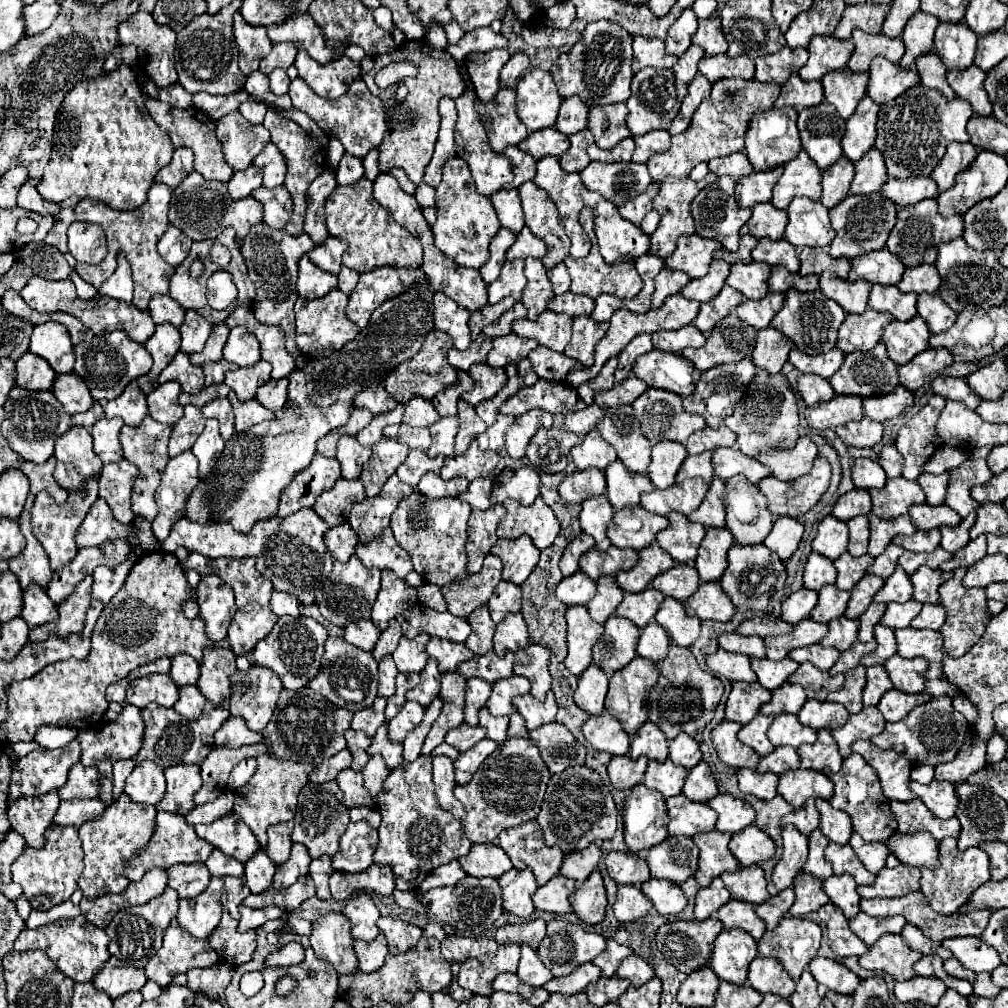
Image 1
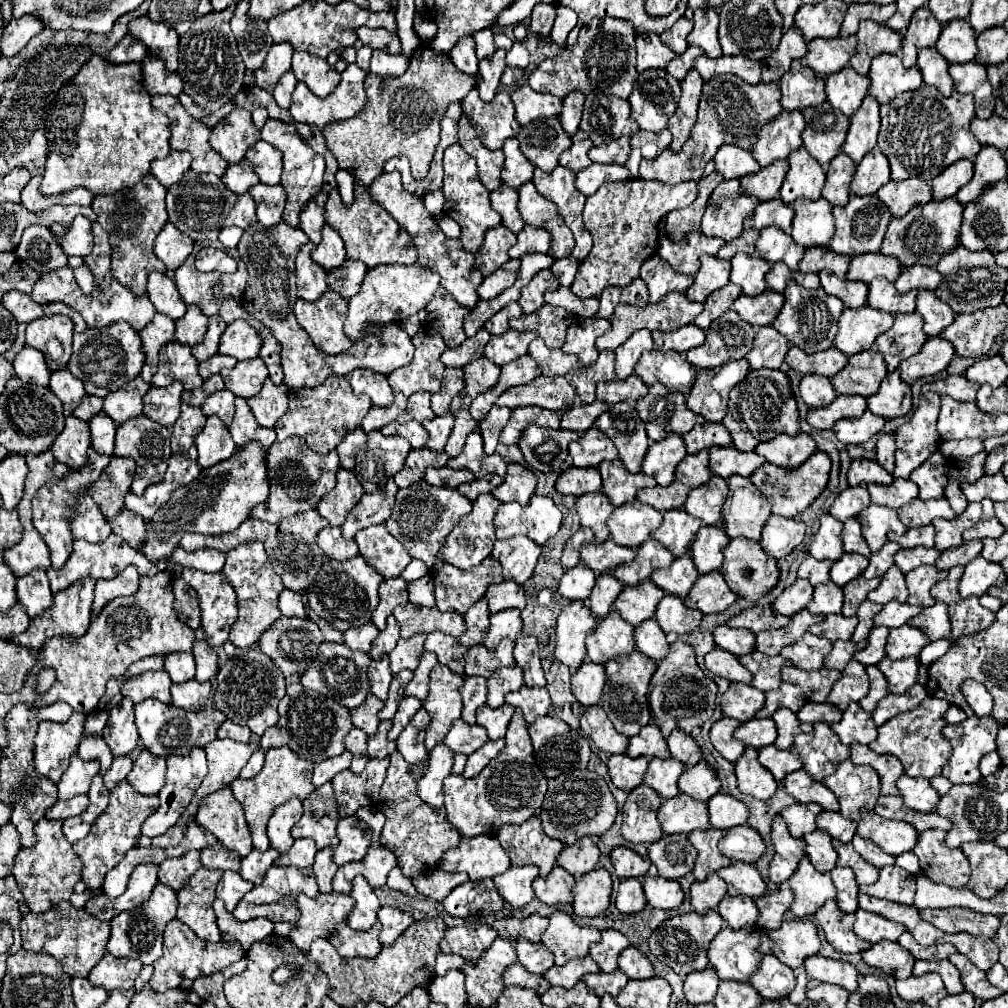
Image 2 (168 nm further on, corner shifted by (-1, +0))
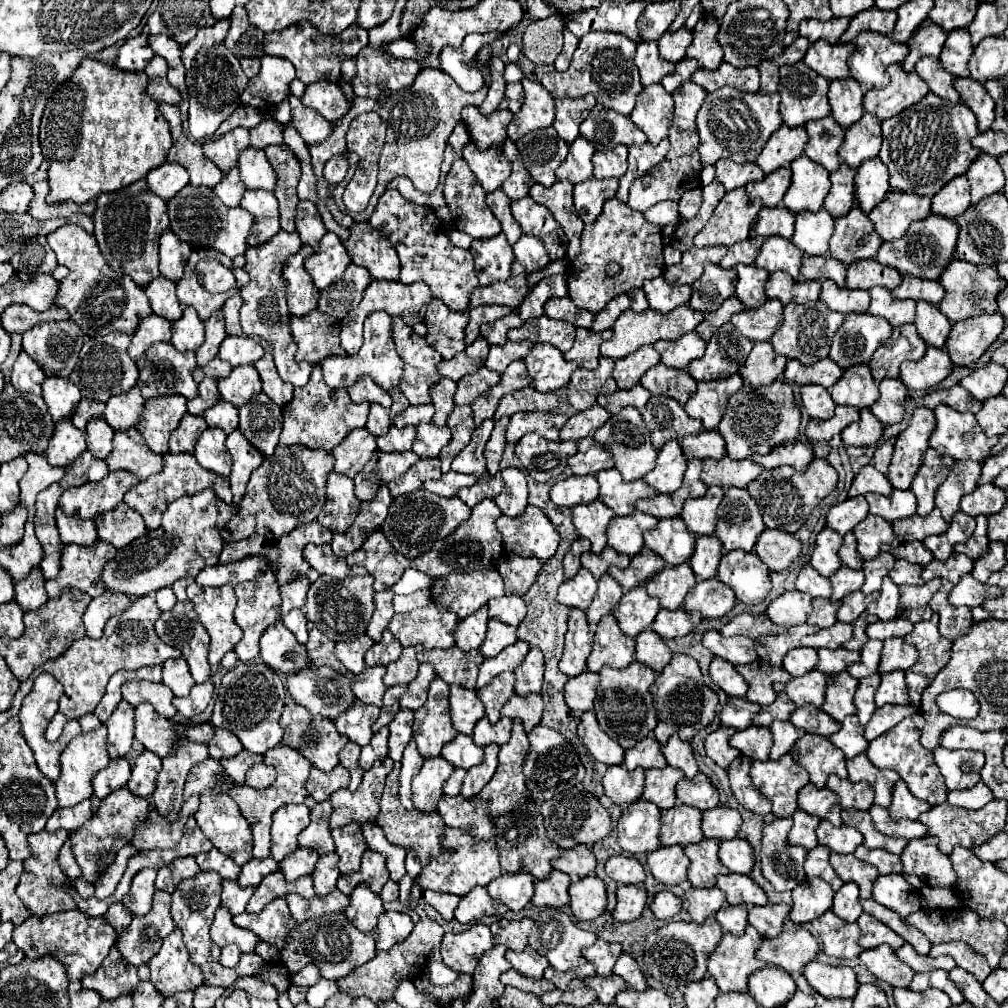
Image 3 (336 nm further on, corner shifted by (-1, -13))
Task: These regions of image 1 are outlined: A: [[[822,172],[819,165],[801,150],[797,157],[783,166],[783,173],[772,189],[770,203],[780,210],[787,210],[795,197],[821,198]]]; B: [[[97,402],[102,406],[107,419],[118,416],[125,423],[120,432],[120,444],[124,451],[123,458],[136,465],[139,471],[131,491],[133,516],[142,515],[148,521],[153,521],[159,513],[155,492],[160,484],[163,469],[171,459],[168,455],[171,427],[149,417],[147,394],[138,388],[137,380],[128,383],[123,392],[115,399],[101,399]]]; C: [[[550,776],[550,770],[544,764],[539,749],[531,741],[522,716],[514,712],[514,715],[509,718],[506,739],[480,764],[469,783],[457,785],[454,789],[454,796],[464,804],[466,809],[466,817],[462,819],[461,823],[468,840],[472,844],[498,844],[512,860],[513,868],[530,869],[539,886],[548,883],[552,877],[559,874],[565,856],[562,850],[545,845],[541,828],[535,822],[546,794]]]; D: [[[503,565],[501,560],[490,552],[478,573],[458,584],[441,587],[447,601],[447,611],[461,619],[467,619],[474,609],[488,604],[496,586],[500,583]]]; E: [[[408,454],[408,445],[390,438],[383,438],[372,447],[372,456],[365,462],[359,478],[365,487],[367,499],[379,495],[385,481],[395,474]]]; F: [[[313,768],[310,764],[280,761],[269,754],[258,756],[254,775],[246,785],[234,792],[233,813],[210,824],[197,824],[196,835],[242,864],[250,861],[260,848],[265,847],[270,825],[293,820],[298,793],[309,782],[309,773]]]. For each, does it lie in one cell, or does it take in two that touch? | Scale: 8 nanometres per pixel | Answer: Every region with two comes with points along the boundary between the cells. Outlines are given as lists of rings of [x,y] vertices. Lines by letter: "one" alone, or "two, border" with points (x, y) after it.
A: one
B: two, border (148, 416), (135, 426), (124, 424)
C: two, border (534, 820), (527, 820), (515, 826), (504, 828), (497, 835), (496, 842)
D: one
E: one
F: two, border (233, 811), (251, 830), (260, 847)

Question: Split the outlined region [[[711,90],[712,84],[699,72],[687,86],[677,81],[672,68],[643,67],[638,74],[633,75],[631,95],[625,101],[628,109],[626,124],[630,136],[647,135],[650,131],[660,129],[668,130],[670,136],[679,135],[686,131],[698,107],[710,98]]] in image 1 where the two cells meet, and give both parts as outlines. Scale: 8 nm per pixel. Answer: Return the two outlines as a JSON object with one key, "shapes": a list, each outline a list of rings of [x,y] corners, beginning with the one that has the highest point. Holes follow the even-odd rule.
{"shapes":[[[[643,67],[638,74],[633,75],[631,82],[631,95],[626,102],[628,116],[626,124],[630,136],[647,135],[654,130],[668,130],[672,120],[678,116],[684,96],[688,94],[688,87],[677,78],[670,69],[656,67]]],[[[699,72],[687,87],[688,94],[684,96],[678,116],[672,120],[668,129],[670,136],[679,135],[679,133],[686,131],[698,107],[700,107],[706,99],[710,98],[712,84]]]]}

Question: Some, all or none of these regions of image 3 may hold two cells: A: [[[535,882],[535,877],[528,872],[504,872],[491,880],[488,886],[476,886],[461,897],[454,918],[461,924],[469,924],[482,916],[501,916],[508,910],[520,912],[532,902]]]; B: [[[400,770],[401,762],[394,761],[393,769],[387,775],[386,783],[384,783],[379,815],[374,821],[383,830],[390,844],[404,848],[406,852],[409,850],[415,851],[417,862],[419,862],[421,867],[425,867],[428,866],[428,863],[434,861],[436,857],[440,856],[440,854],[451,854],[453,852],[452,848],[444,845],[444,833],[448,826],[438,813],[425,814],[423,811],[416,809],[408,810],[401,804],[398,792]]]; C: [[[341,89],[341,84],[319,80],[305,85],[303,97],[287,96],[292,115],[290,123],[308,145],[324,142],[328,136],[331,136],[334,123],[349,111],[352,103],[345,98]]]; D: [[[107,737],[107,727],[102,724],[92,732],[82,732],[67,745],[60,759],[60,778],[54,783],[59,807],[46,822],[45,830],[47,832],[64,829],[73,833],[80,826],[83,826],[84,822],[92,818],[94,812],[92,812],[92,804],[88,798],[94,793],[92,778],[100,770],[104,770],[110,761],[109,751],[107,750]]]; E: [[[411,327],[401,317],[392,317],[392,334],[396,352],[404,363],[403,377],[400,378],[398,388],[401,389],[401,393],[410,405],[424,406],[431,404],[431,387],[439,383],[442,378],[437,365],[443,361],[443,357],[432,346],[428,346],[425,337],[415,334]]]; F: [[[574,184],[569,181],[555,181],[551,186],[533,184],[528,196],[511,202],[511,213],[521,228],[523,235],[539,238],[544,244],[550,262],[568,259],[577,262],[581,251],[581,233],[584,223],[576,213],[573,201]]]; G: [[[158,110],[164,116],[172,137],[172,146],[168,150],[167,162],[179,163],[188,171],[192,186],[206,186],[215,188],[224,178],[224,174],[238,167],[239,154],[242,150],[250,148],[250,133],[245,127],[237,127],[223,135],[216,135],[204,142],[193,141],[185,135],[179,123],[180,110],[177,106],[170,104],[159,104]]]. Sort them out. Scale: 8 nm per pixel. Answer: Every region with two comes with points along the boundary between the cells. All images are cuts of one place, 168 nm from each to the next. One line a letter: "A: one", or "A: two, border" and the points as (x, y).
A: two, border (486, 887), (488, 893), (508, 909)
B: one
C: two, border (301, 98), (300, 100), (305, 105), (311, 107), (333, 123)
D: two, border (87, 799), (83, 799), (70, 807), (59, 807)
E: one
F: two, border (528, 195), (543, 205), (560, 226), (567, 239), (566, 257)
G: two, border (202, 142), (202, 151), (224, 173)

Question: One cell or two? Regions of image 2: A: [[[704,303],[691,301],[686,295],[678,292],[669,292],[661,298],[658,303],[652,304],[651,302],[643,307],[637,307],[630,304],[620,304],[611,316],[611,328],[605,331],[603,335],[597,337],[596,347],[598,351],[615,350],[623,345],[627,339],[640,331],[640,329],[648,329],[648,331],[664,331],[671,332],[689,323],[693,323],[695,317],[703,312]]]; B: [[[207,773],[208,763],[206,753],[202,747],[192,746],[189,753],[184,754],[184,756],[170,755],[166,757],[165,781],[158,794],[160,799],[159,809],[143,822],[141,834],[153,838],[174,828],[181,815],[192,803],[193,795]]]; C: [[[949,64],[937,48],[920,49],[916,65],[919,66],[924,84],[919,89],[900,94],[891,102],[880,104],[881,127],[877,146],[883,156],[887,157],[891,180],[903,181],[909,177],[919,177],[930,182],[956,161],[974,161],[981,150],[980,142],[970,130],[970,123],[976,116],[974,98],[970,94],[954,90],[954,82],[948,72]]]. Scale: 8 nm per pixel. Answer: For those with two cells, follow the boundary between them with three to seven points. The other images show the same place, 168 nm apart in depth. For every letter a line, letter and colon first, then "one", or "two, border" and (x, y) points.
A: one
B: one
C: two, border (924, 84), (935, 86), (945, 96), (953, 89)

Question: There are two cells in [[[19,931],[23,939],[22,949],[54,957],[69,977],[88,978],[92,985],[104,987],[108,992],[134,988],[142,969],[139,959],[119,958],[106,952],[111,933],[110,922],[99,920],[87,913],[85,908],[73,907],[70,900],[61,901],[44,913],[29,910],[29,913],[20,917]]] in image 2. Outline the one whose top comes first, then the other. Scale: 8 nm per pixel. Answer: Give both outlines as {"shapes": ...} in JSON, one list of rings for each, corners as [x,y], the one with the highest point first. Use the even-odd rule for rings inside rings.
{"shapes":[[[[61,901],[44,913],[29,910],[20,917],[19,931],[22,949],[45,953],[61,964],[69,977],[88,978],[91,969],[103,959],[110,938],[110,922],[99,920],[87,913],[85,908],[77,909],[68,901]]],[[[106,952],[103,959],[91,969],[88,980],[92,985],[104,987],[108,992],[113,989],[131,989],[134,988],[141,969],[139,959],[119,958]]]]}

